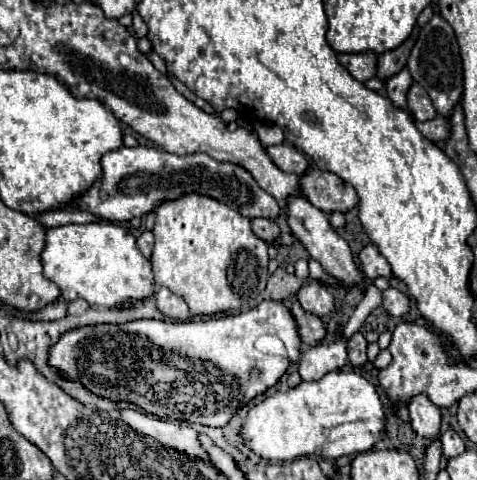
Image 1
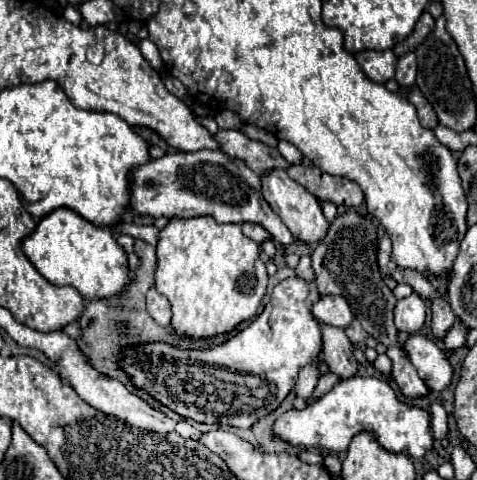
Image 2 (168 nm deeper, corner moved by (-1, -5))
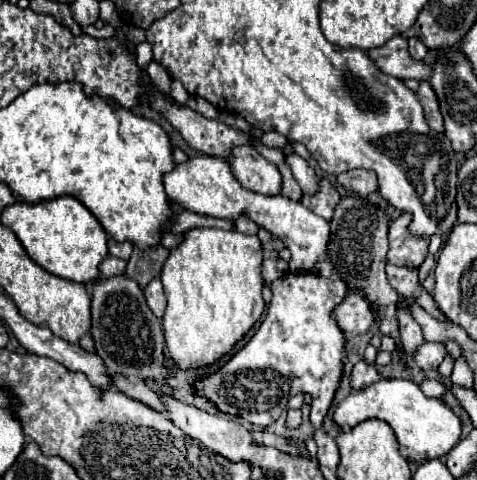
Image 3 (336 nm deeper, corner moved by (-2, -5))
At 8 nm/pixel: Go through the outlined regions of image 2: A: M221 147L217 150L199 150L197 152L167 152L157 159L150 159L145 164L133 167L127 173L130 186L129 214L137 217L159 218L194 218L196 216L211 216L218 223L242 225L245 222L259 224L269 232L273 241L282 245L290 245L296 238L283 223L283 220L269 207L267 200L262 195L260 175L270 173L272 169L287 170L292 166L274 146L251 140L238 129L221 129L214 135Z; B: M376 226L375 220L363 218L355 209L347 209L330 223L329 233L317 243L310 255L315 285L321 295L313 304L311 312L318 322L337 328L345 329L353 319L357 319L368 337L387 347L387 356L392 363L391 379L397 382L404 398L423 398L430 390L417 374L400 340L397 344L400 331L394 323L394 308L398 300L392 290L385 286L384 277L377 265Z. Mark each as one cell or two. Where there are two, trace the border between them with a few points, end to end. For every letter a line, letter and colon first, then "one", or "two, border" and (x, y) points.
A: two, border (220, 151), (234, 158), (242, 159), (259, 175)
B: two, border (321, 296), (325, 294), (340, 295), (348, 304), (354, 318)

